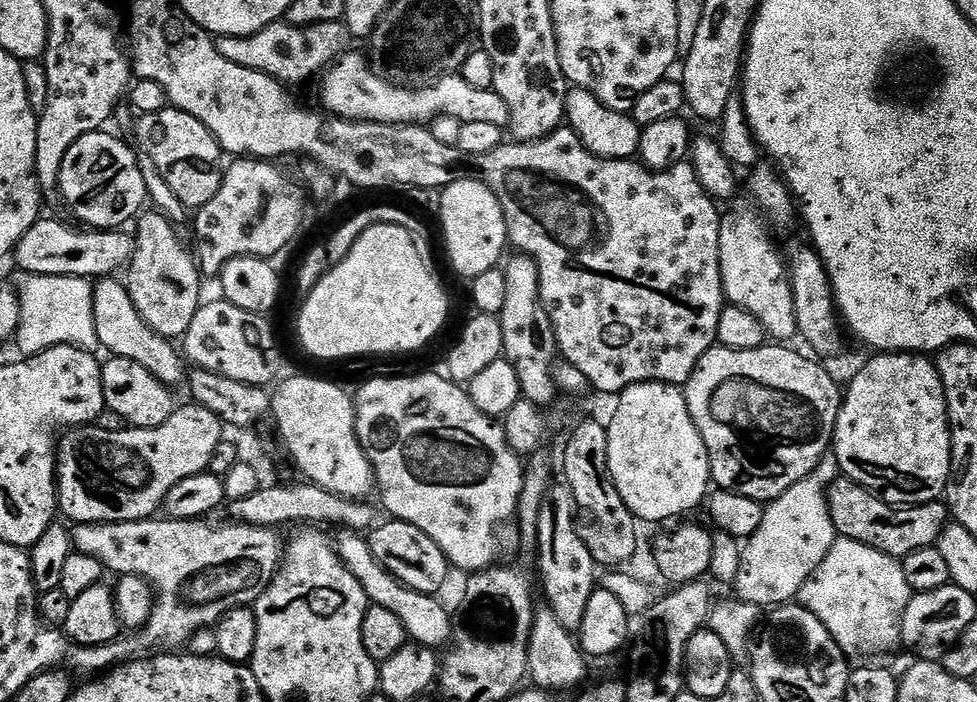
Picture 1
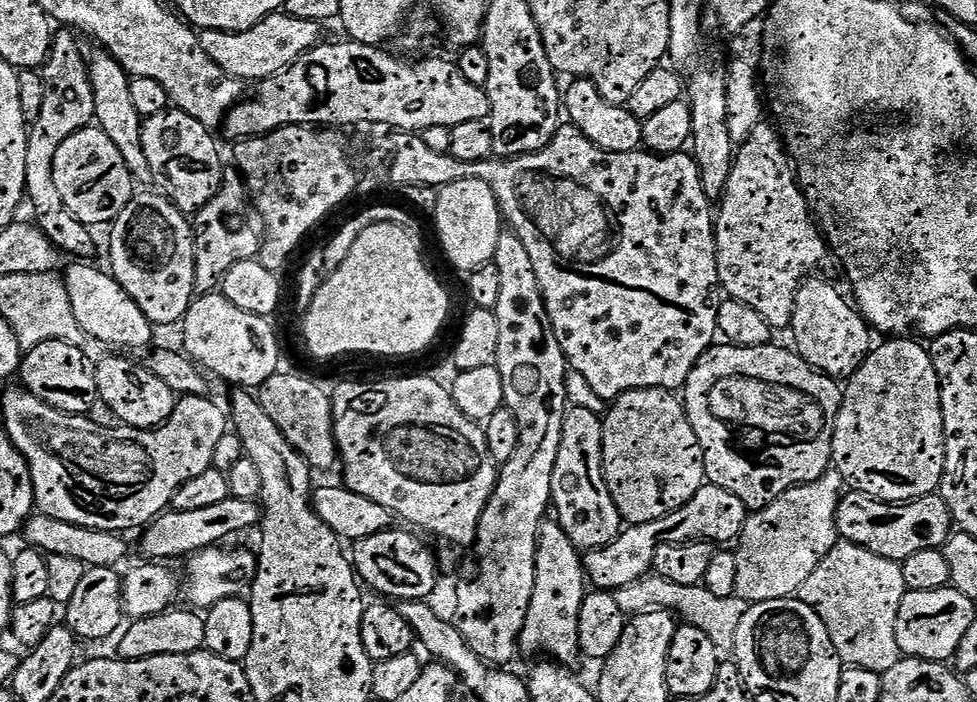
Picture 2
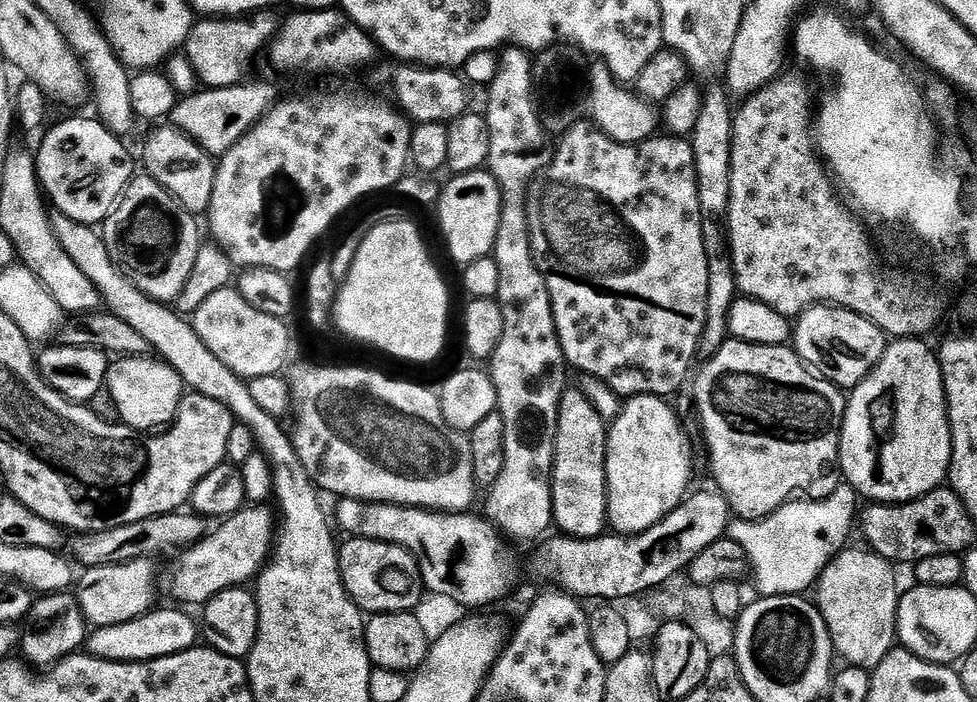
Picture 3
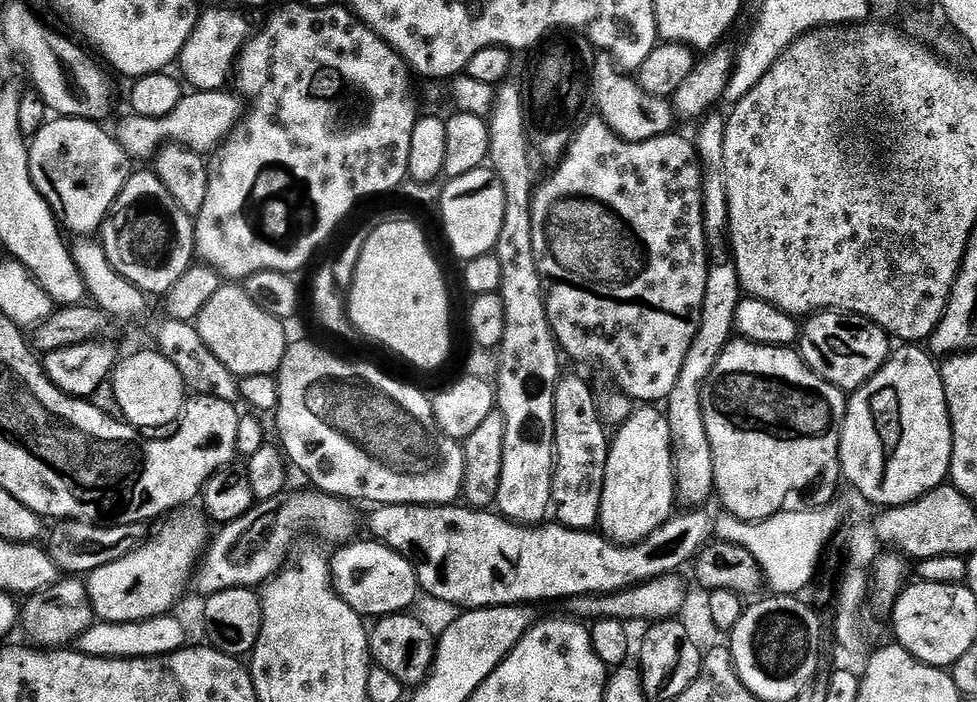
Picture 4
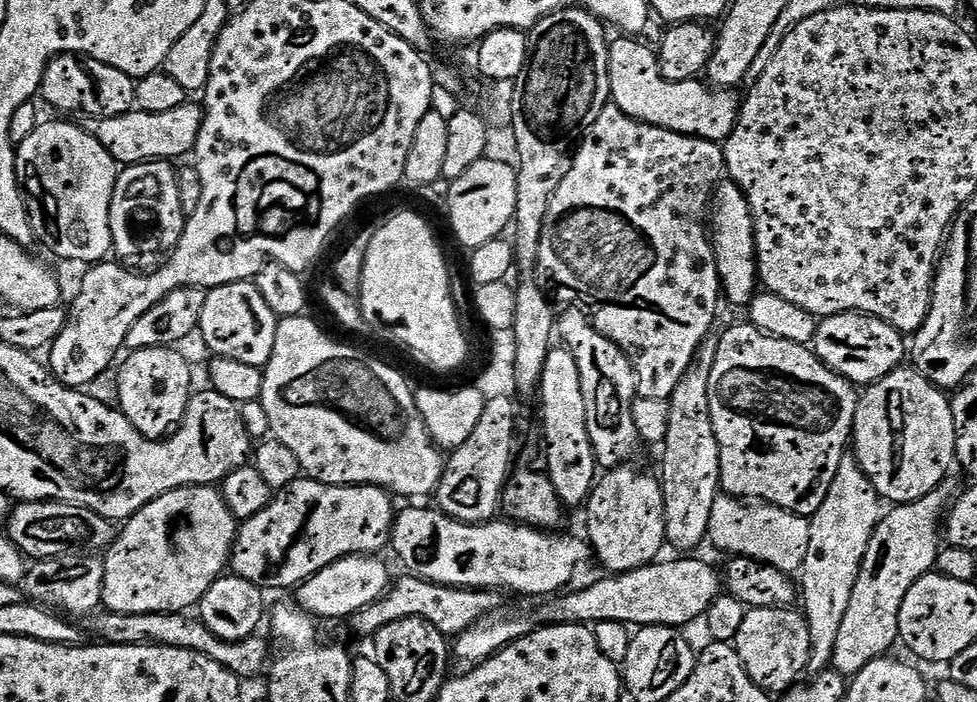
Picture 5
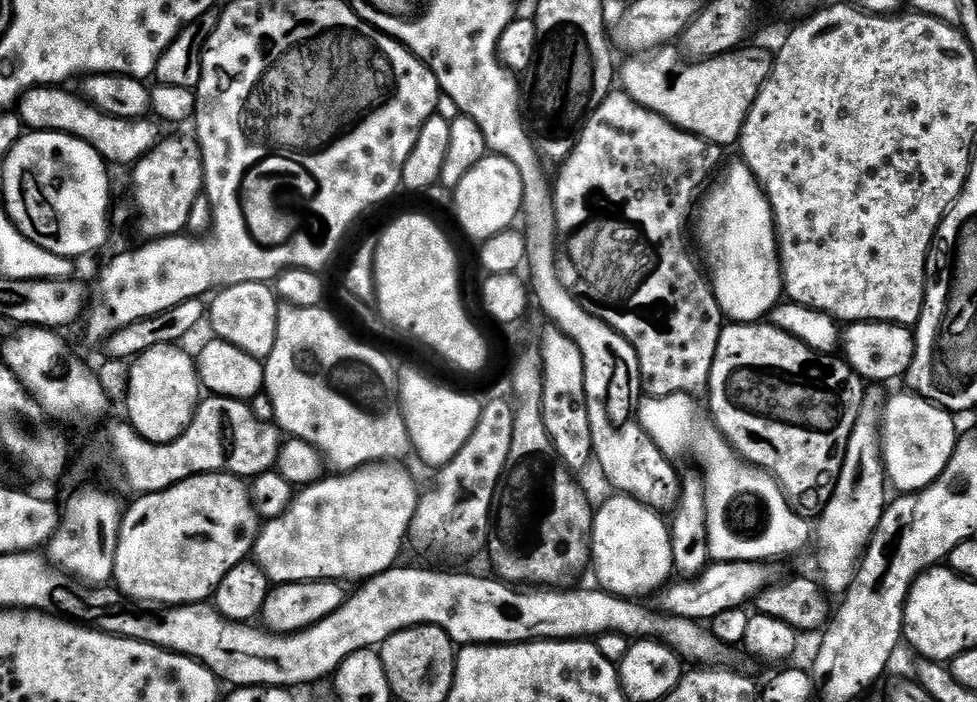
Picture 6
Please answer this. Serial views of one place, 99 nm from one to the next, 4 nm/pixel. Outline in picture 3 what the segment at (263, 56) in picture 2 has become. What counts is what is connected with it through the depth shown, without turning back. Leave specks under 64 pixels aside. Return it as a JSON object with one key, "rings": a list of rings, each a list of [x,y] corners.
{"rings":[[[261,10],[255,15],[248,18],[204,18],[193,23],[192,32],[188,35],[188,43],[186,45],[186,53],[188,52],[188,60],[193,64],[198,75],[205,80],[208,88],[229,88],[235,84],[245,83],[249,79],[248,71],[253,71],[256,64],[253,59],[253,52],[256,48],[266,46],[273,43],[274,37],[279,33],[282,27],[281,17],[275,16],[275,11]]]}

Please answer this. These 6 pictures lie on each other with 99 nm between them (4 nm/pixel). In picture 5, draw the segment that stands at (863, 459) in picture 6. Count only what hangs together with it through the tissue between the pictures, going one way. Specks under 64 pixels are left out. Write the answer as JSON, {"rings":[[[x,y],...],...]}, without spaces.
{"rings":[[[844,459],[826,496],[809,527],[807,554],[801,567],[800,588],[804,613],[810,626],[812,654],[809,671],[820,674],[831,663],[838,629],[850,604],[861,562],[873,530],[882,518],[881,499],[864,469],[854,460]]]}

